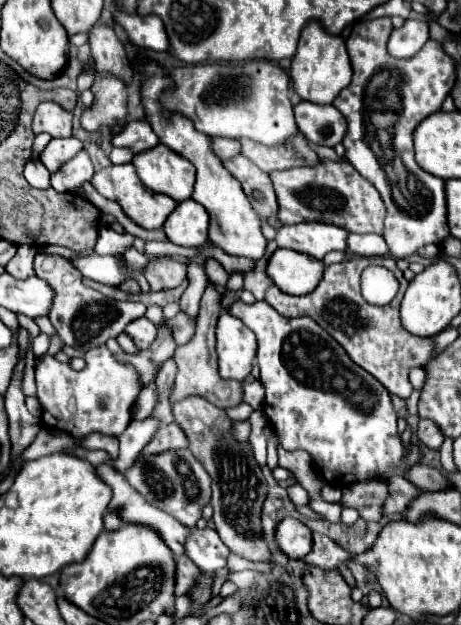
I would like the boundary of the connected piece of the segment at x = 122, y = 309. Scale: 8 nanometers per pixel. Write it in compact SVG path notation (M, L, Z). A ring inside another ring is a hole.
M37 252L35 260L33 260L33 268L35 268L35 276L49 282L51 288L55 290L55 302L49 312L49 320L67 346L87 352L89 348L105 344L107 338L123 332L125 324L129 324L129 320L137 320L137 316L145 316L147 306L143 302L113 300L93 288L83 286L81 272L77 272L77 268L73 268L73 264L69 264L67 258Z

